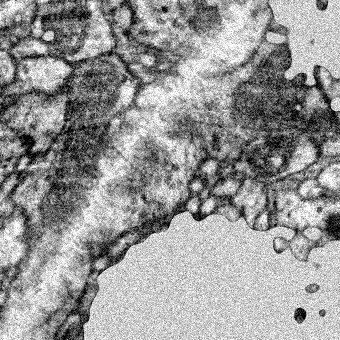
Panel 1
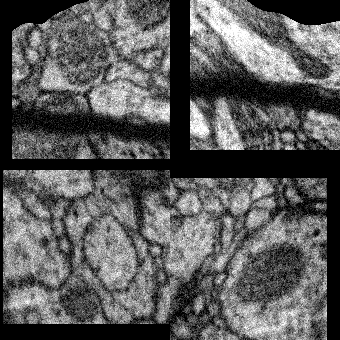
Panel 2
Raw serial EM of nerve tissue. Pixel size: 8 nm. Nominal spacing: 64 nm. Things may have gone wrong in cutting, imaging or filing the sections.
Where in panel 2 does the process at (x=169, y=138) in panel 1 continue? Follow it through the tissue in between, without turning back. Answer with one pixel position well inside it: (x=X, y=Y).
(x=31, y=139)

